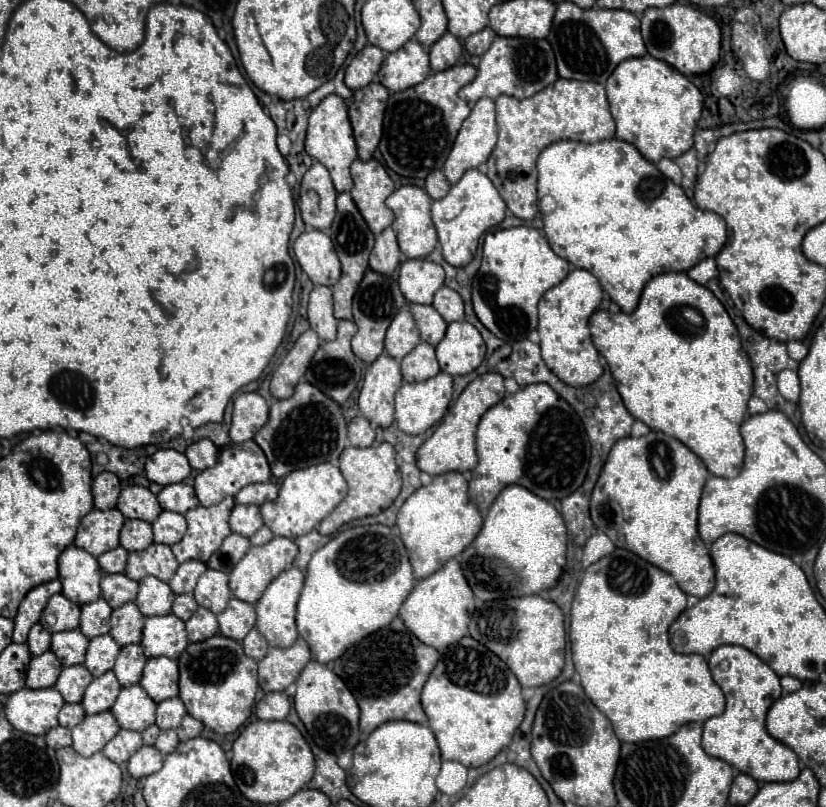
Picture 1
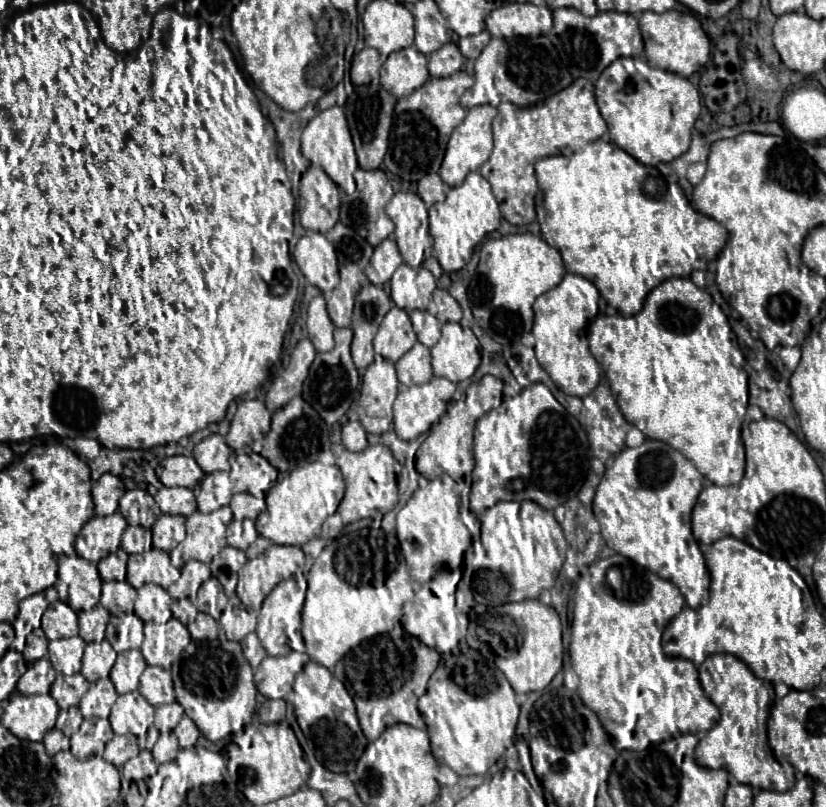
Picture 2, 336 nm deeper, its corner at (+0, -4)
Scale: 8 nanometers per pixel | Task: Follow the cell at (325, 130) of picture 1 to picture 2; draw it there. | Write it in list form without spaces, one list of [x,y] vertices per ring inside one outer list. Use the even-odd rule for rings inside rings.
[[[330,107],[326,111],[320,111],[320,115],[316,115],[306,129],[302,131],[302,155],[312,163],[318,165],[326,171],[326,175],[348,195],[352,195],[356,191],[356,183],[354,183],[354,171],[358,169],[358,159],[354,153],[354,145],[352,145],[352,137],[348,131],[348,123],[344,119],[344,111],[340,107]]]

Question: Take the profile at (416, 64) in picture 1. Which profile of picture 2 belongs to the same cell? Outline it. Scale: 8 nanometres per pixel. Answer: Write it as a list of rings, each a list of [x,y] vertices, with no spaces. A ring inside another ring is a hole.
[[[406,47],[392,53],[380,71],[380,83],[394,97],[406,97],[420,89],[430,79],[426,55],[416,51],[416,47]]]

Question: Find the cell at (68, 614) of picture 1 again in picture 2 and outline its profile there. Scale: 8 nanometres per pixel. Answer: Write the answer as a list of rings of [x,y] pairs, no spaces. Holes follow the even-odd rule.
[[[54,601],[48,605],[48,611],[44,613],[42,629],[48,639],[62,639],[62,637],[78,635],[78,617],[66,603]]]

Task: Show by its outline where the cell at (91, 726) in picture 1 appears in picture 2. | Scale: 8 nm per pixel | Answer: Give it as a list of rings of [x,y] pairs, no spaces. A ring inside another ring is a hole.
[[[84,719],[80,729],[70,737],[72,755],[78,759],[88,759],[92,755],[102,755],[104,745],[114,737],[108,719]]]

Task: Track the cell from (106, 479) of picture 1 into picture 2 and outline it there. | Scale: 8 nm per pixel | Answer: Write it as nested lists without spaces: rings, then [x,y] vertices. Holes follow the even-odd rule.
[[[106,473],[92,485],[92,499],[96,505],[96,515],[112,515],[118,509],[118,501],[126,487],[118,475]]]

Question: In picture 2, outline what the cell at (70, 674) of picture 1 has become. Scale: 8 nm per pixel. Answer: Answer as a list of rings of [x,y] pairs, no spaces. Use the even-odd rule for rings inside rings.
[[[76,673],[66,677],[66,675],[56,675],[56,681],[52,683],[50,695],[56,699],[60,709],[68,709],[72,705],[78,705],[82,695],[88,691],[90,683],[82,677],[81,673]]]

